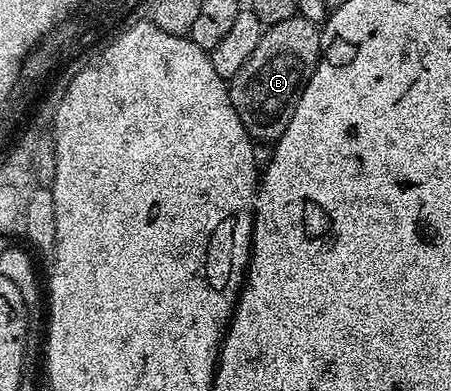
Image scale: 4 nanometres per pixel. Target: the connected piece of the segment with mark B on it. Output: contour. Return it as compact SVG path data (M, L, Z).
M299 16L268 26L251 59L228 82L231 103L254 142L275 143L291 127L291 115L321 61L321 34L318 26Z

